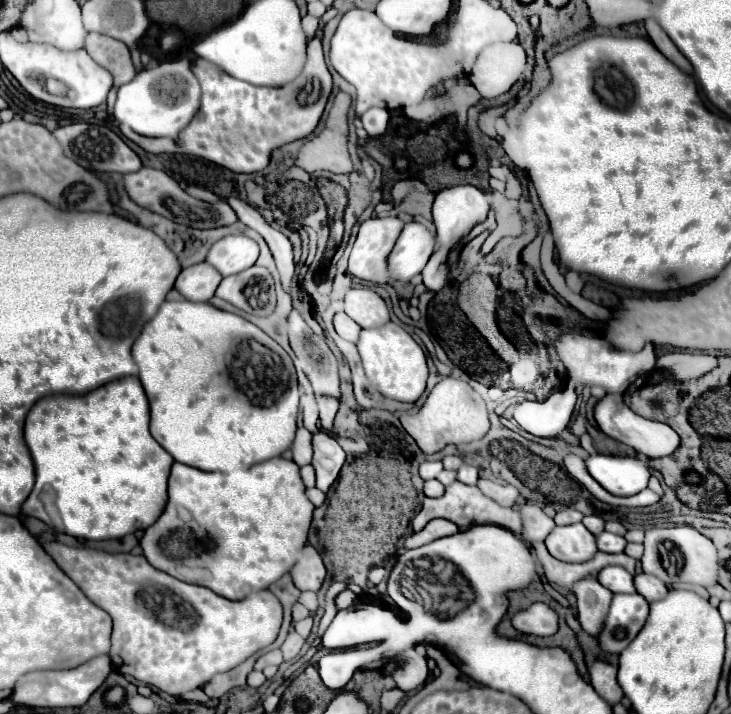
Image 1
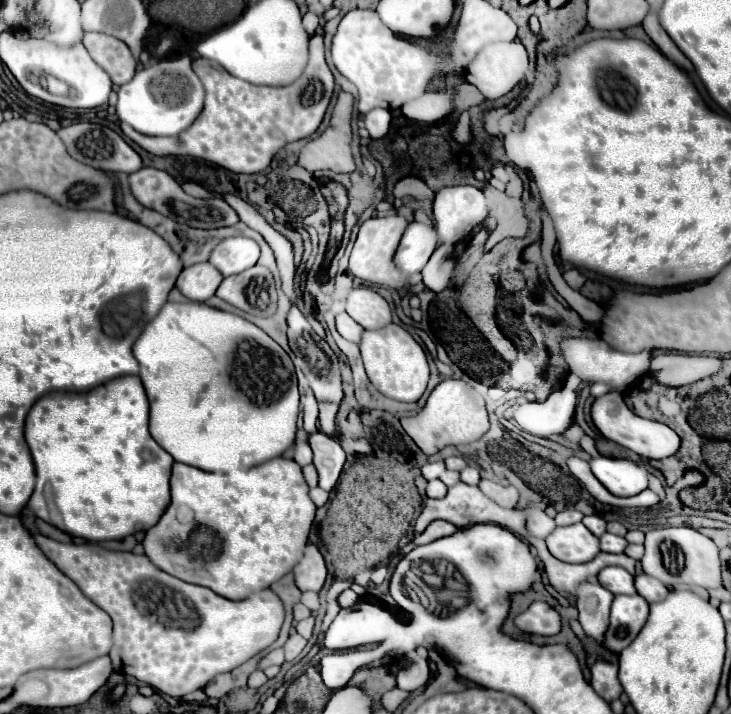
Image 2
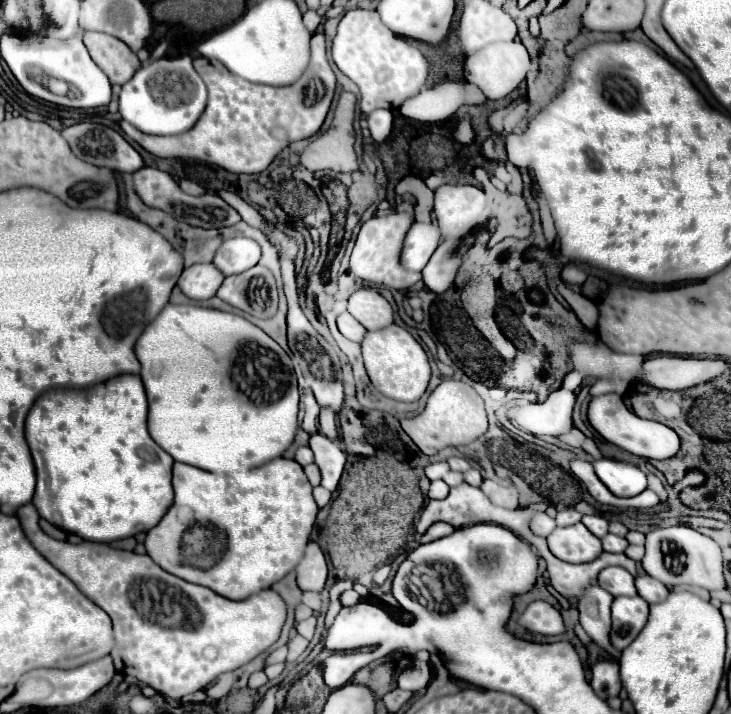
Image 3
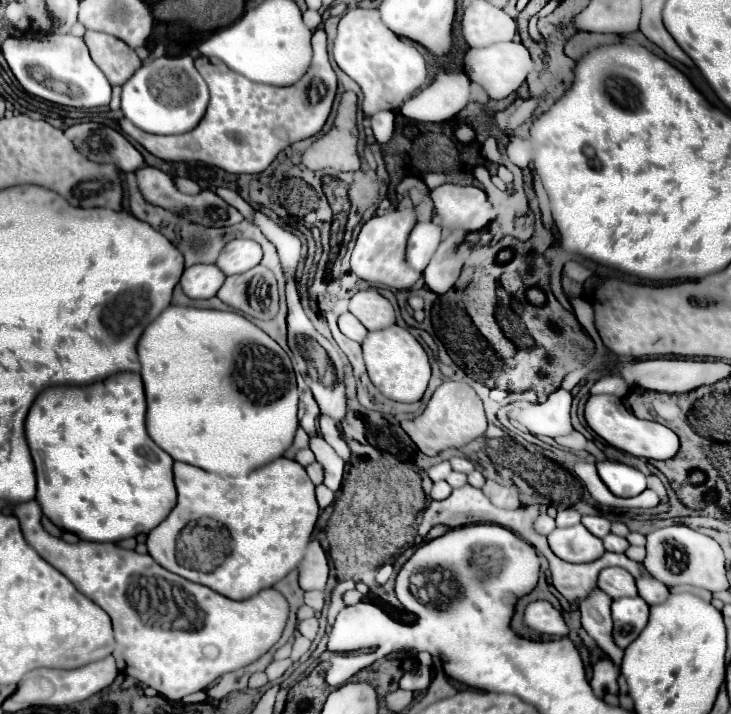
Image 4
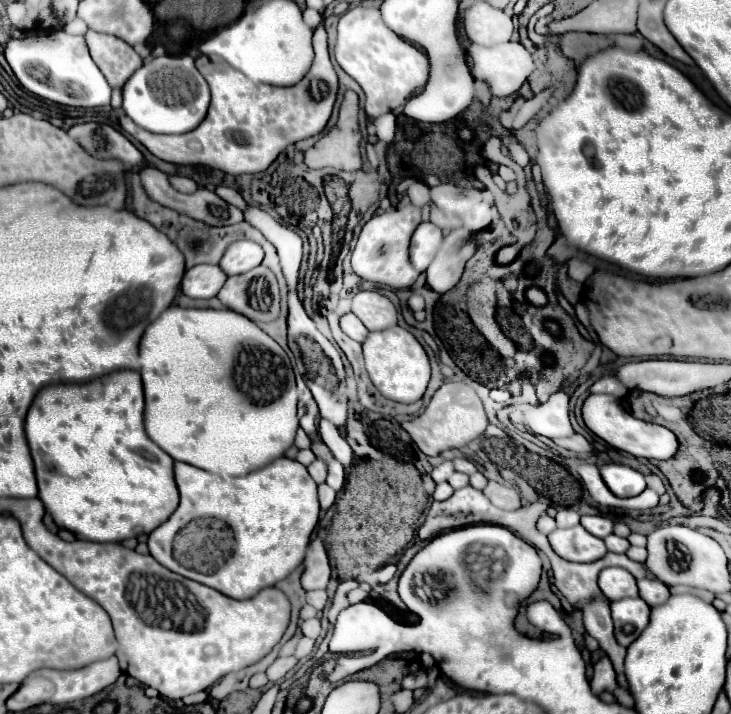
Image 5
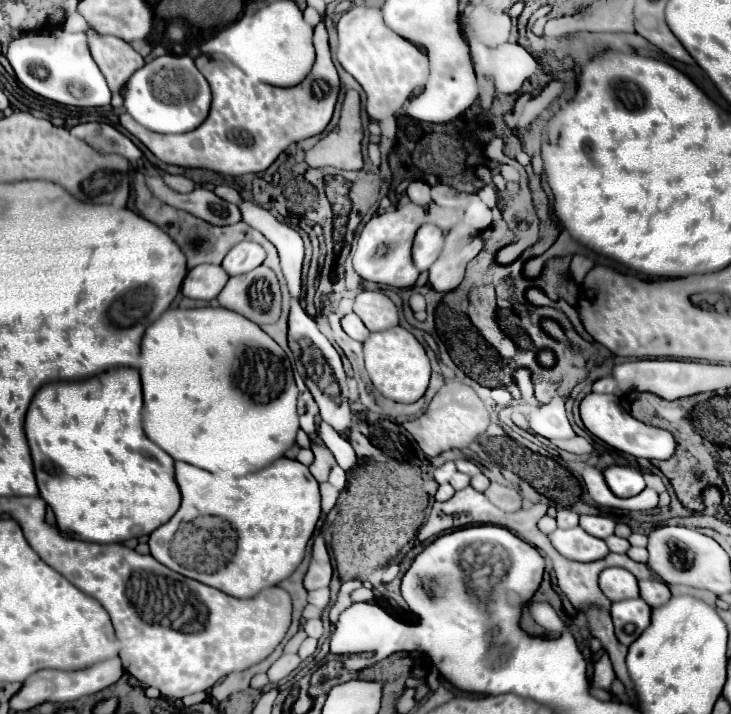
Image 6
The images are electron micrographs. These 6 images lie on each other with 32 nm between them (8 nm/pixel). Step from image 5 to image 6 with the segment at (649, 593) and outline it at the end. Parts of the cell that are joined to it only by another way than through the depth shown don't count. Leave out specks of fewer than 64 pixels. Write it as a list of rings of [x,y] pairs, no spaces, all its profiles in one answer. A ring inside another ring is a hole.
[[[640,580],[640,596],[650,604],[652,608],[658,608],[670,600],[670,590],[660,580]]]

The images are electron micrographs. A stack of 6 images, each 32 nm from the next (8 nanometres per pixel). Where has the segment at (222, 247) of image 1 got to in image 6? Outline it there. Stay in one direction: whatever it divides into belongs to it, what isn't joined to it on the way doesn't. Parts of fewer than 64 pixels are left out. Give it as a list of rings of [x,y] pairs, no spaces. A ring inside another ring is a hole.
[[[240,242],[236,244],[224,258],[222,268],[230,276],[238,276],[244,272],[250,272],[252,268],[258,268],[266,258],[266,250],[256,242]]]

